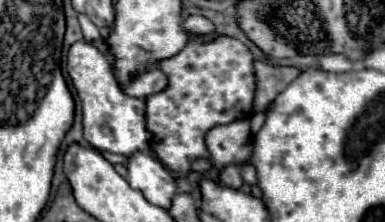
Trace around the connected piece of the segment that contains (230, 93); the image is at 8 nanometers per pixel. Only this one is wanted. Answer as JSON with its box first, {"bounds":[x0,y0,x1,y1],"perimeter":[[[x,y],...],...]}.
{"bounds":[146,34,256,172],"perimeter":[[[216,34],[210,40],[190,36],[184,50],[160,60],[156,66],[166,74],[168,86],[146,98],[146,130],[152,134],[150,150],[170,172],[190,172],[190,160],[210,158],[204,144],[208,130],[250,118],[250,100],[254,100],[256,90],[254,54],[232,36]]]}

